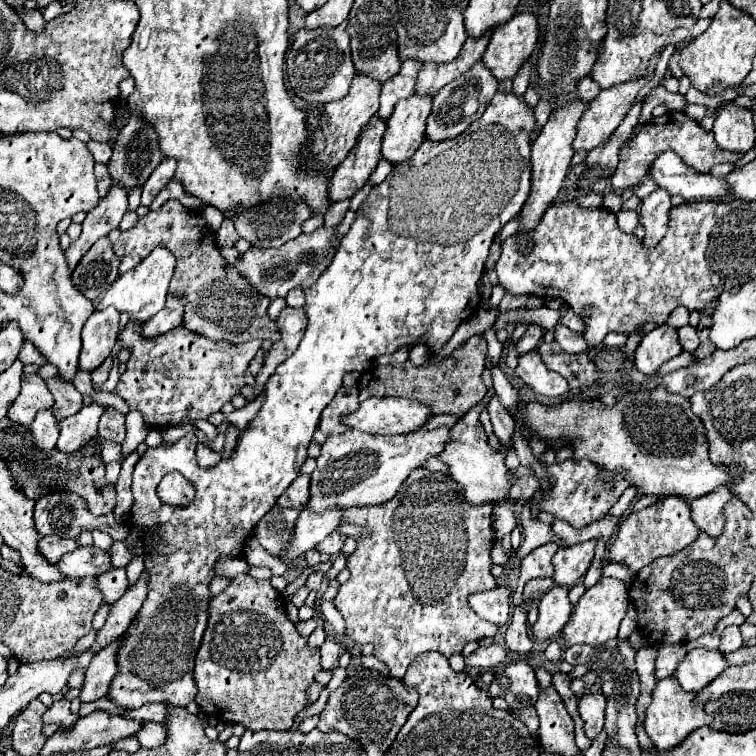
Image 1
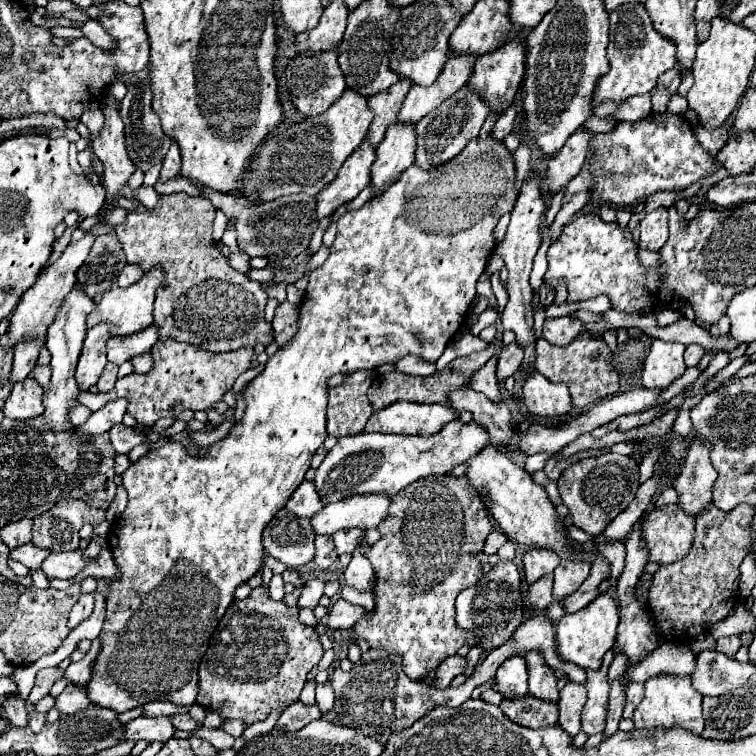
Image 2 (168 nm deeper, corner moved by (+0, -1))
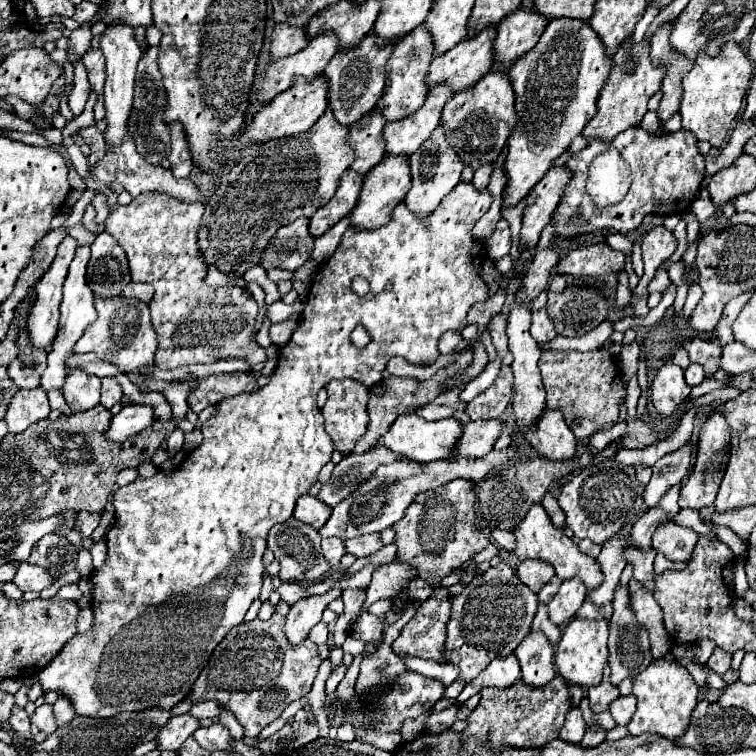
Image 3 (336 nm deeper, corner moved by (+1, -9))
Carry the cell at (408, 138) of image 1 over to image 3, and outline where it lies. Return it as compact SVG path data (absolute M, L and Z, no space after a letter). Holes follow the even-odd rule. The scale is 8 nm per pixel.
M383 157L379 165L375 165L365 177L363 177L363 189L359 195L359 201L355 209L351 211L349 219L355 229L377 229L391 221L393 209L405 199L407 191L411 189L411 171L409 171L409 159L407 157Z

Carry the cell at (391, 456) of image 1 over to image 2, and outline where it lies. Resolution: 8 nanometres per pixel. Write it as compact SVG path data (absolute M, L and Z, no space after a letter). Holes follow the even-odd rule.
M460 419L450 421L444 425L444 429L440 429L440 433L434 433L432 437L404 437L384 433L348 435L340 437L338 443L326 453L316 471L314 485L324 503L334 503L356 493L384 493L392 497L420 477L448 473L452 467L462 465L488 443L490 439L482 425L474 421L462 423Z

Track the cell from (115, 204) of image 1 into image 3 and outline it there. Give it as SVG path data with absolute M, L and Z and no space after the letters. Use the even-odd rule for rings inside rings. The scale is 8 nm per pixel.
M111 23L107 25L105 33L101 35L99 49L103 51L107 59L107 83L105 83L105 109L107 109L107 147L115 147L123 141L125 127L127 127L127 117L131 111L133 103L133 87L135 87L135 71L137 63L141 59L141 47L135 41L135 29L131 25L123 23Z

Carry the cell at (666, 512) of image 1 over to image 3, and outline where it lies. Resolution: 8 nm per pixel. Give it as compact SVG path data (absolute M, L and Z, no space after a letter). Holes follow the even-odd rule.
M677 523L661 525L653 535L653 549L663 553L671 561L687 561L697 545L699 535L693 529L681 527Z

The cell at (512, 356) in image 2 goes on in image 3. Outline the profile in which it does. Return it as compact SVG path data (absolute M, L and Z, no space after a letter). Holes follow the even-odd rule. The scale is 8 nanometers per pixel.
M503 367L495 383L479 397L469 401L465 411L471 419L499 417L505 411L505 407L511 403L511 393L513 393L513 373L509 367Z

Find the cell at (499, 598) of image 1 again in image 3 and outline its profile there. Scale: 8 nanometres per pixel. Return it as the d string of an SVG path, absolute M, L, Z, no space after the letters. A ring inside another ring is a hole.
M499 561L495 567L477 575L465 589L453 597L451 617L447 621L445 657L459 667L459 681L465 685L475 679L495 657L507 657L531 629L539 599L527 589L509 563Z

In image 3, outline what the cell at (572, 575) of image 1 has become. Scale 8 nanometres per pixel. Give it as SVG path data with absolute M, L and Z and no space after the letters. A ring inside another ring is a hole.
M579 579L563 581L557 595L549 603L549 619L559 627L567 625L577 615L579 607L585 601L585 595L585 585Z

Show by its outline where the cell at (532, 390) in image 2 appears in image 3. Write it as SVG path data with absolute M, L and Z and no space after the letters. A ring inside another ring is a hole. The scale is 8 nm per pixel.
M545 409L535 429L529 429L525 435L527 443L545 459L567 461L575 455L577 439L565 425L563 415L559 411Z

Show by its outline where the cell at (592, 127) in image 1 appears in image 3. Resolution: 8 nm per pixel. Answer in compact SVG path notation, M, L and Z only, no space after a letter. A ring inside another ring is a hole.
M553 167L527 195L527 205L523 211L523 223L519 233L519 251L537 247L543 227L551 221L555 207L569 183L571 173L565 167Z

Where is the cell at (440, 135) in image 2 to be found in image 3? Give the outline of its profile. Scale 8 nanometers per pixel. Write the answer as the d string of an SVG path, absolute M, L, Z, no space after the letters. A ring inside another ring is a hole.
M439 125L435 133L423 143L423 147L409 159L409 165L411 165L413 187L405 197L405 205L411 209L411 213L417 213L419 219L425 219L431 215L431 211L435 211L439 201L447 197L447 193L451 193L451 189L459 183L463 163L459 161L459 155L453 149L449 149L449 153L445 155L445 131Z

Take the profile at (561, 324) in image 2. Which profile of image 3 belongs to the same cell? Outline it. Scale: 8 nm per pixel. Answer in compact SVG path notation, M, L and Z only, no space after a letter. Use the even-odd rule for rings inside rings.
M539 309L533 313L533 323L531 323L531 335L535 337L535 341L539 343L545 343L545 341L551 341L557 333L553 329L553 323L551 319L547 317L547 311L545 309Z

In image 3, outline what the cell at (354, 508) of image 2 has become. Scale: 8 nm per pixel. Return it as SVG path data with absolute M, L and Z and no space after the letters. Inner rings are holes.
M507 447L503 451L491 451L489 455L481 459L471 459L471 457L457 457L455 461L431 461L431 463L415 463L415 461L393 461L391 465L381 465L375 471L375 477L371 481L365 481L351 493L351 497L345 497L339 501L339 505L333 507L333 513L325 527L319 529L321 537L339 537L339 539L351 539L351 537L361 537L367 533L379 533L393 523L397 523L403 515L405 509L413 503L413 499L419 493L425 493L429 489L437 489L457 477L479 481L483 479L491 467L507 463L509 459L515 457L519 449L517 447Z

